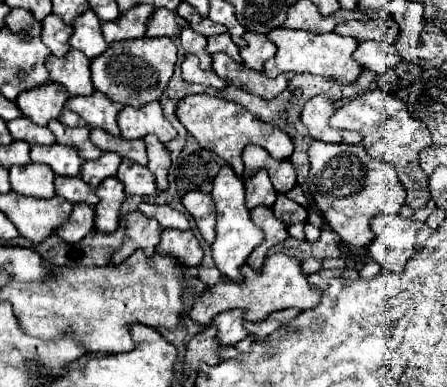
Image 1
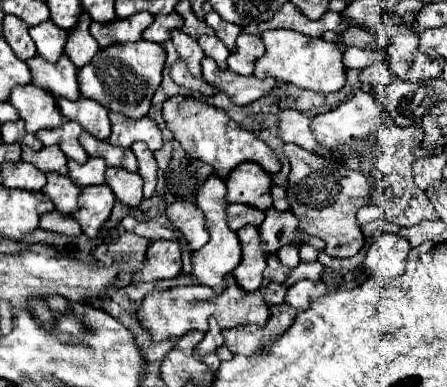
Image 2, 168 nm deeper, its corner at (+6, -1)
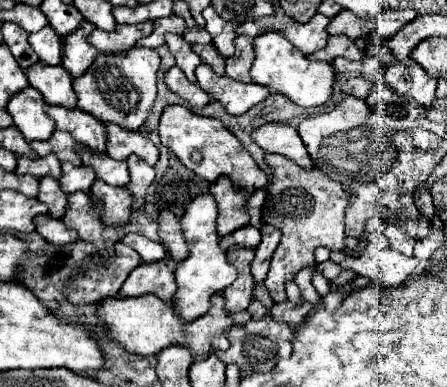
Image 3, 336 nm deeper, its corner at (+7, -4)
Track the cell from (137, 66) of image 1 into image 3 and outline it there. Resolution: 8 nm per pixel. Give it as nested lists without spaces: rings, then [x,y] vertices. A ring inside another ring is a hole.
[[[134,46],[124,54],[98,54],[86,74],[74,78],[78,108],[106,124],[120,124],[124,130],[138,130],[150,116],[156,100],[156,72],[160,56],[156,50]]]

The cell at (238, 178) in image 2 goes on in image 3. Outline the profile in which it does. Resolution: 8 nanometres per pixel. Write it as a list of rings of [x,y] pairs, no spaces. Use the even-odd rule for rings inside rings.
[[[220,176],[216,180],[216,184],[210,186],[210,194],[216,198],[216,202],[220,206],[220,216],[216,220],[220,236],[224,236],[236,228],[242,228],[250,222],[246,202],[252,192],[234,188],[234,184],[228,176]]]

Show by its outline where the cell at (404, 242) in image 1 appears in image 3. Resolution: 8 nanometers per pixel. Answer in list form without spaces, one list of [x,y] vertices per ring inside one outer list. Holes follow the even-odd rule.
[[[384,232],[367,235],[368,242],[358,258],[347,256],[340,263],[345,270],[354,270],[357,275],[366,276],[371,283],[381,288],[402,286],[410,276],[422,272],[422,264],[416,258],[408,258],[390,248]]]

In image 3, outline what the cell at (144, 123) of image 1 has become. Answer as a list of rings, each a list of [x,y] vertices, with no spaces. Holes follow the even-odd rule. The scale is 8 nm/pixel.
[[[106,124],[106,132],[108,132],[106,152],[114,160],[126,160],[130,154],[138,154],[150,166],[156,164],[158,148],[140,132],[130,132],[130,130],[124,130],[116,124]]]

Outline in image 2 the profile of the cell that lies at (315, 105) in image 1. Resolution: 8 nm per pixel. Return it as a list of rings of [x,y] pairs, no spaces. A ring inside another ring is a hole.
[[[287,109],[287,111],[281,111],[277,113],[279,117],[279,139],[283,143],[295,143],[299,147],[303,147],[305,151],[309,153],[315,153],[315,155],[329,155],[329,149],[325,149],[323,145],[317,145],[311,129],[309,129],[309,117],[301,111],[295,111],[295,109]]]

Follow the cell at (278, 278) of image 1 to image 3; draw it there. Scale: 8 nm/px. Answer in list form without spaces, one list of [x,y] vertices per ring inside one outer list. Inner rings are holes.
[[[146,294],[146,296],[138,296],[138,298],[106,298],[100,304],[100,316],[104,320],[104,324],[110,328],[112,338],[126,350],[138,356],[150,356],[150,354],[158,354],[162,348],[170,346],[170,344],[182,344],[186,348],[190,348],[194,360],[204,360],[210,350],[226,350],[230,346],[226,332],[232,326],[238,326],[226,306],[224,306],[224,298],[222,294],[216,294],[212,300],[212,308],[192,320],[192,322],[184,322],[174,308],[174,302],[164,302],[158,296]]]

